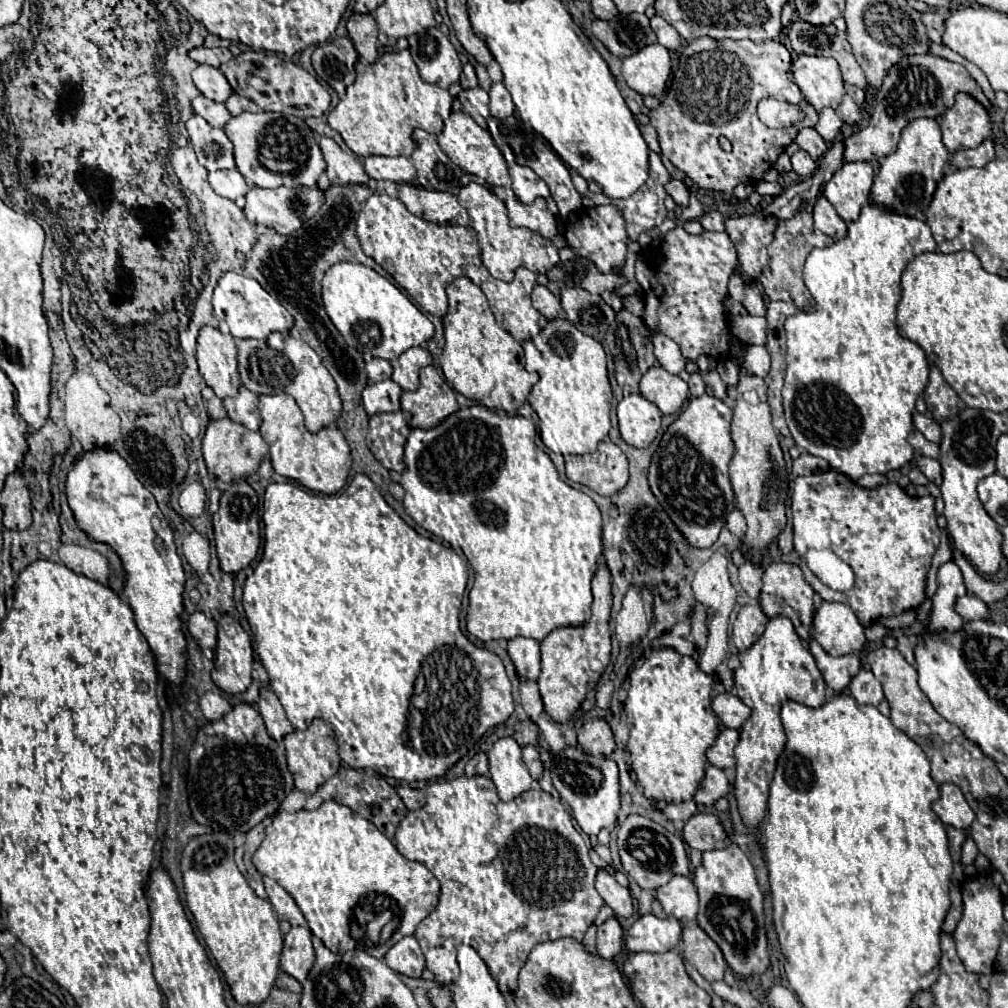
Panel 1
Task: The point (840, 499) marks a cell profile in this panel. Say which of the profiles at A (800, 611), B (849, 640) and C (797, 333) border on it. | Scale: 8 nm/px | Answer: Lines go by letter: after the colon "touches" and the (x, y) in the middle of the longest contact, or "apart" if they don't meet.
A: touches (806, 580)
B: touches (848, 606)
C: touches (843, 474)

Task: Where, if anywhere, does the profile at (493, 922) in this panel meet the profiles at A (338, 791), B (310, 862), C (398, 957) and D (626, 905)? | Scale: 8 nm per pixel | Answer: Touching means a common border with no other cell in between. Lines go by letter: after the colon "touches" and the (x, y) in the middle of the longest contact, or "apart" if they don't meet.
A: touches (398, 825)
B: touches (430, 872)
C: touches (420, 950)
D: touches (596, 888)

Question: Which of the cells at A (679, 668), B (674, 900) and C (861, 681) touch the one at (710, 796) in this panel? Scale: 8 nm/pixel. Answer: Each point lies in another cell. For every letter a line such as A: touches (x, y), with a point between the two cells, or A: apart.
A: touches (700, 781)
B: apart
C: apart

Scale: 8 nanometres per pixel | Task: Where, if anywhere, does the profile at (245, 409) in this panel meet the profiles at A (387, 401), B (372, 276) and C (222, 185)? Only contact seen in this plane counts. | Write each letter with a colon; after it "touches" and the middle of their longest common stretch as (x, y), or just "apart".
A: apart
B: apart
C: apart

